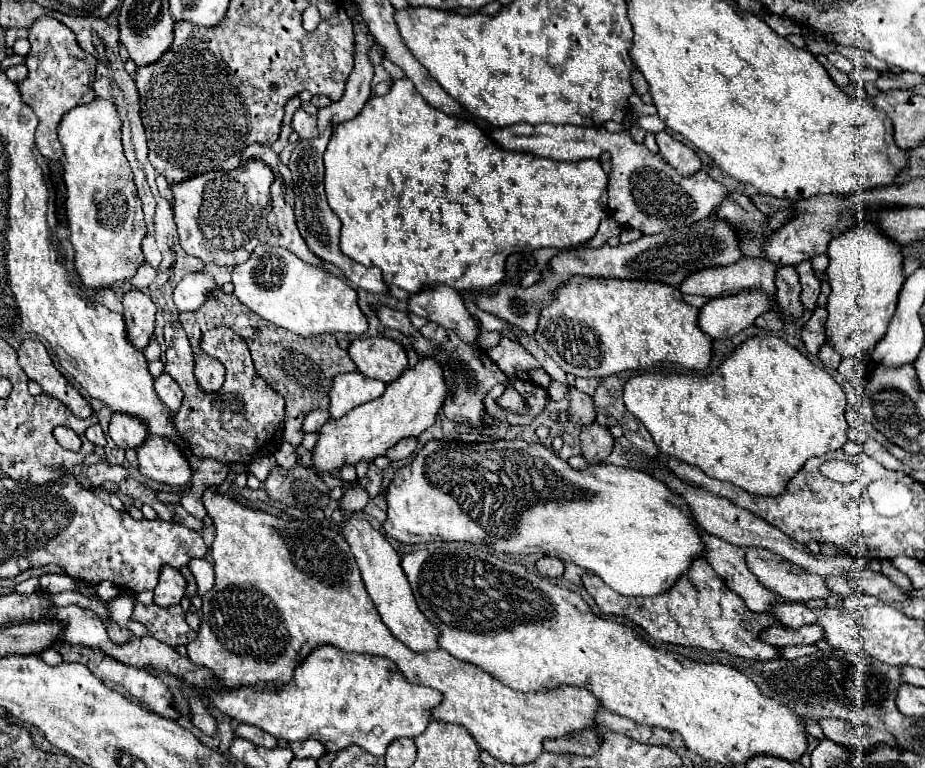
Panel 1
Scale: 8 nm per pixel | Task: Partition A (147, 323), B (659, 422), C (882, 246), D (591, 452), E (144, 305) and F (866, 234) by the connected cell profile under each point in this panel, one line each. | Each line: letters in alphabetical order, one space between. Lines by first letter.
A E
B
C F
D

